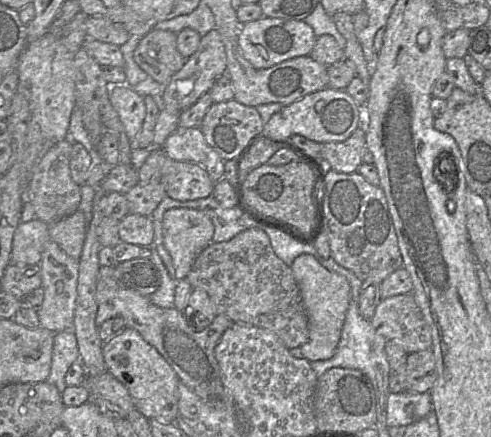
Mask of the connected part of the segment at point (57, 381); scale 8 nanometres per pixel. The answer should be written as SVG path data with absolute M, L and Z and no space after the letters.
M74 328L57 333L54 337L52 363L47 382L62 394L67 384L65 377L72 364L80 359Z

